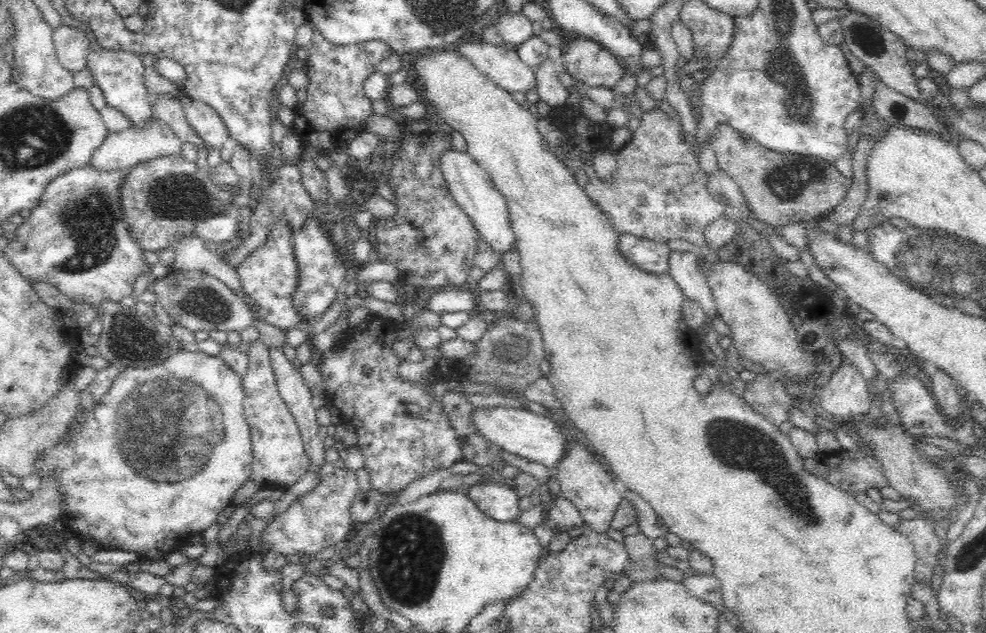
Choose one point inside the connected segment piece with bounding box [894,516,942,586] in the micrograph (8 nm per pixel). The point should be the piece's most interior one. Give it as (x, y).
(920, 530)

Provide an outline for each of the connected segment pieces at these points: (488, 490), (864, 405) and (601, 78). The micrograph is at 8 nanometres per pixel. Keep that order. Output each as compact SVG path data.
M487 482L472 486L466 494L478 509L495 521L516 521L520 516L519 497L510 486Z
M846 358L842 359L840 367L833 372L828 383L818 390L818 399L824 412L844 421L868 413L871 404L866 379Z
M586 37L570 41L562 50L564 75L592 88L612 88L624 76L616 55Z

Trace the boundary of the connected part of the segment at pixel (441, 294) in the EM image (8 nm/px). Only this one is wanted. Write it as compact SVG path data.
M448 288L444 290L433 291L425 309L436 314L444 312L468 312L470 316L476 313L480 307L476 304L475 294L466 291L464 288Z

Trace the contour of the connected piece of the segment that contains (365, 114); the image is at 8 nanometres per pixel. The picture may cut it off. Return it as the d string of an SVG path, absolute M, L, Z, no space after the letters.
M313 31L311 42L306 45L305 50L308 53L305 67L305 73L308 76L309 84L307 87L308 96L306 100L301 102L294 109L293 132L301 141L308 142L314 150L328 154L335 148L342 148L345 142L358 136L363 132L366 119L374 113L372 111L372 100L365 96L363 90L363 82L376 72L376 66L382 60L386 60L393 54L391 48L380 40L366 40L366 42L356 42L346 46L336 46L332 42L328 42L326 38L319 33Z

